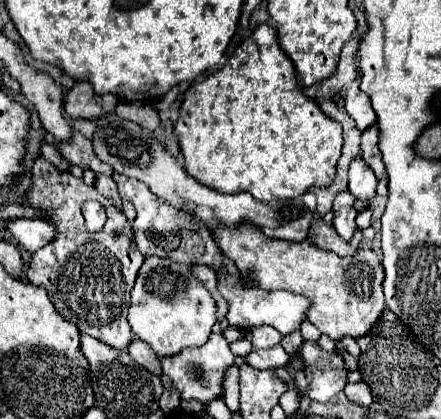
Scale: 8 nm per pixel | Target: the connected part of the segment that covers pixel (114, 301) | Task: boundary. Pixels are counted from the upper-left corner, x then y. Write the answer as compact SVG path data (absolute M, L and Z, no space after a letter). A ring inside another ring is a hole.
M44 157L34 159L30 177L32 185L18 203L42 209L46 213L46 221L56 227L56 235L48 245L32 253L26 279L32 285L44 287L56 311L80 331L108 343L114 349L126 349L132 339L132 329L126 321L128 299L138 269L144 263L142 253L130 249L130 221L112 205L112 201L100 197L94 187L68 171L56 169ZM90 199L102 199L102 207L108 215L106 227L100 233L90 233L84 225L82 203ZM116 231L120 231L120 235Z

